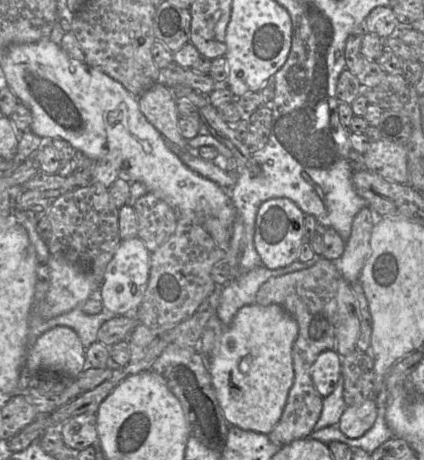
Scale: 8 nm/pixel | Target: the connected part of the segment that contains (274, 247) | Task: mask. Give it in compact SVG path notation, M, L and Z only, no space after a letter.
M284 197L269 199L260 206L256 216L254 243L264 266L279 269L299 259L305 234L305 216L293 201Z

